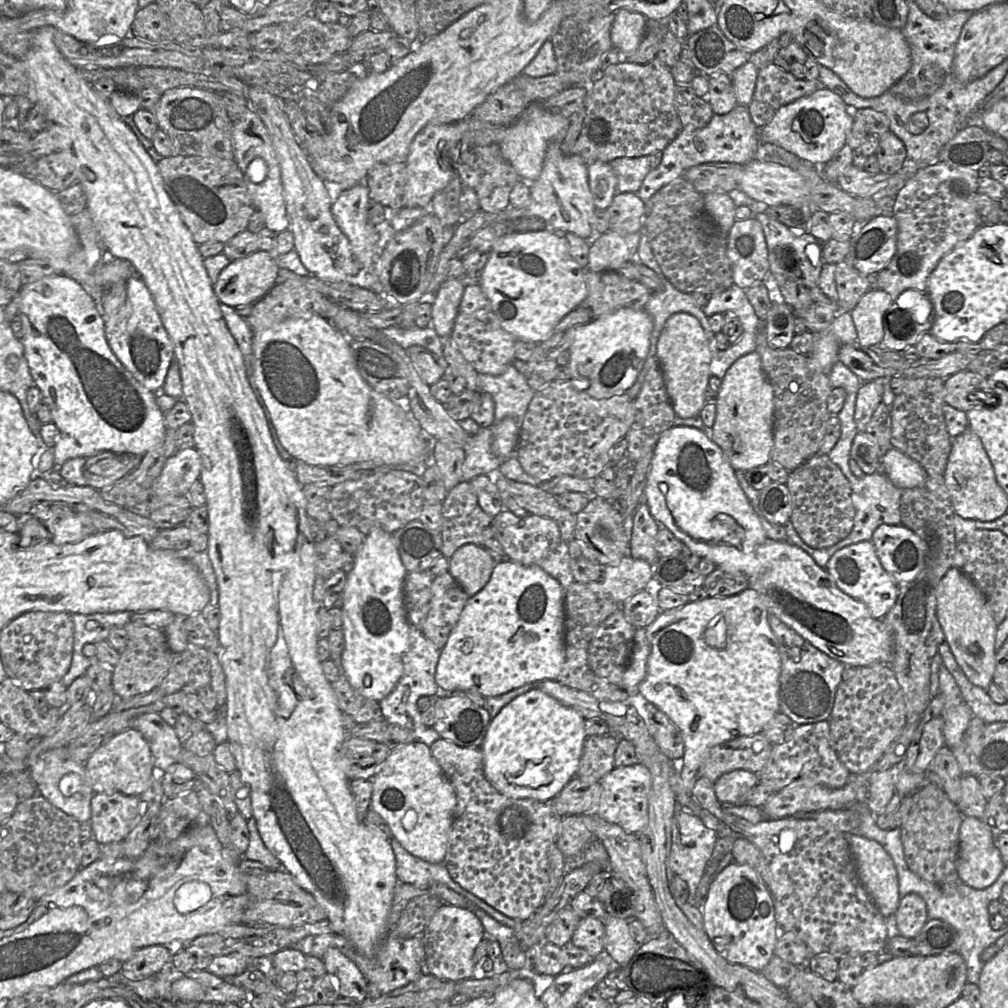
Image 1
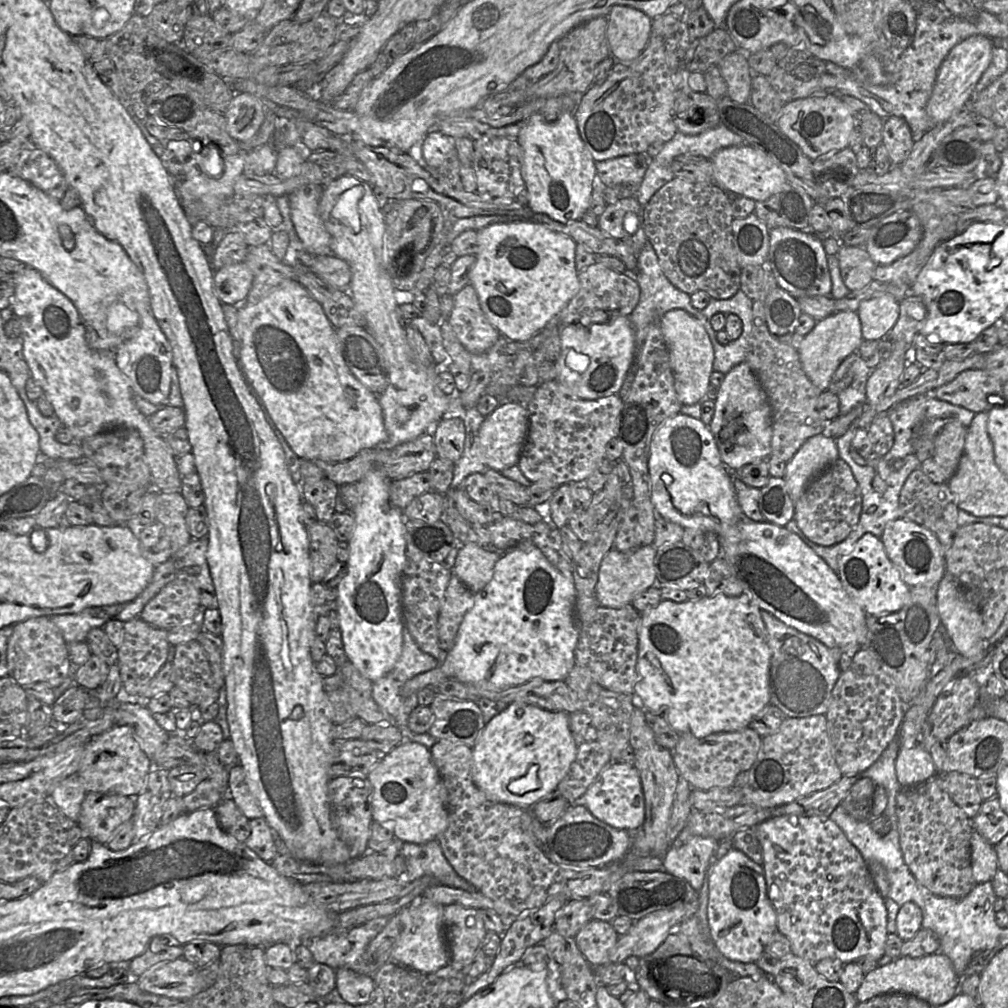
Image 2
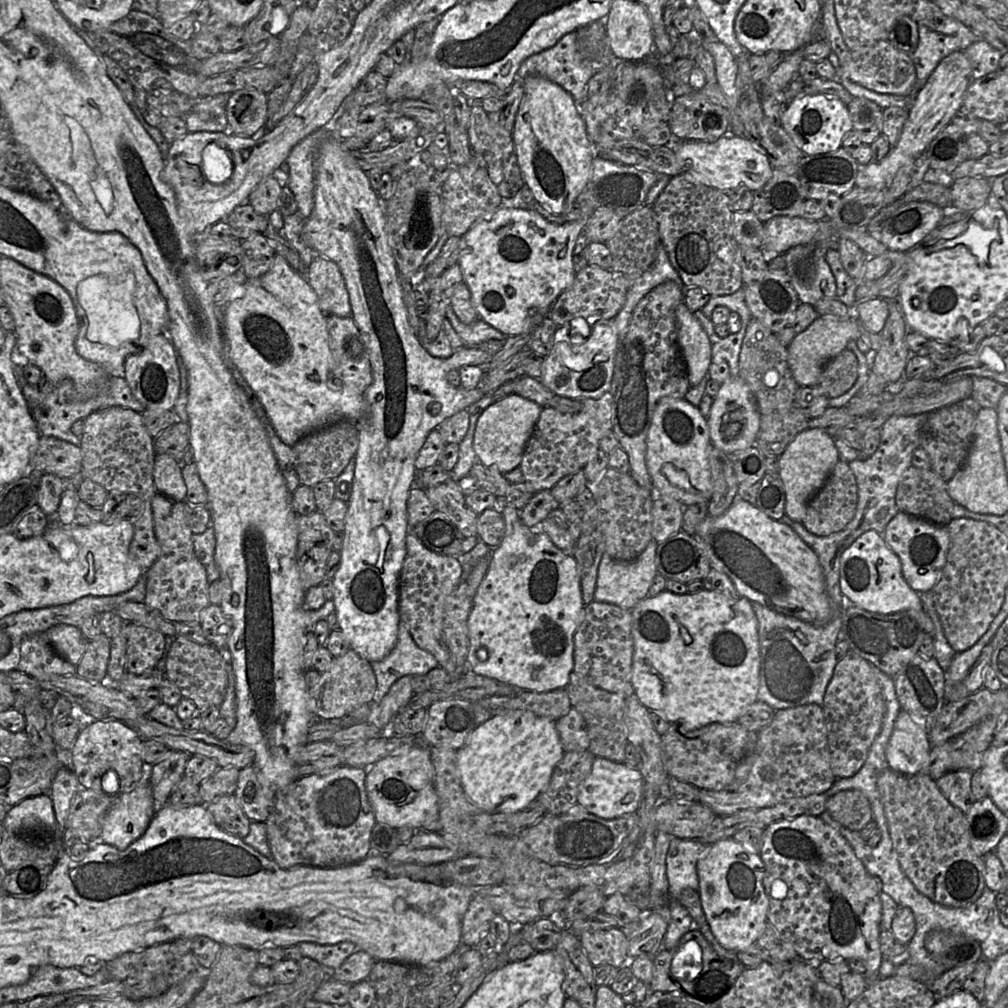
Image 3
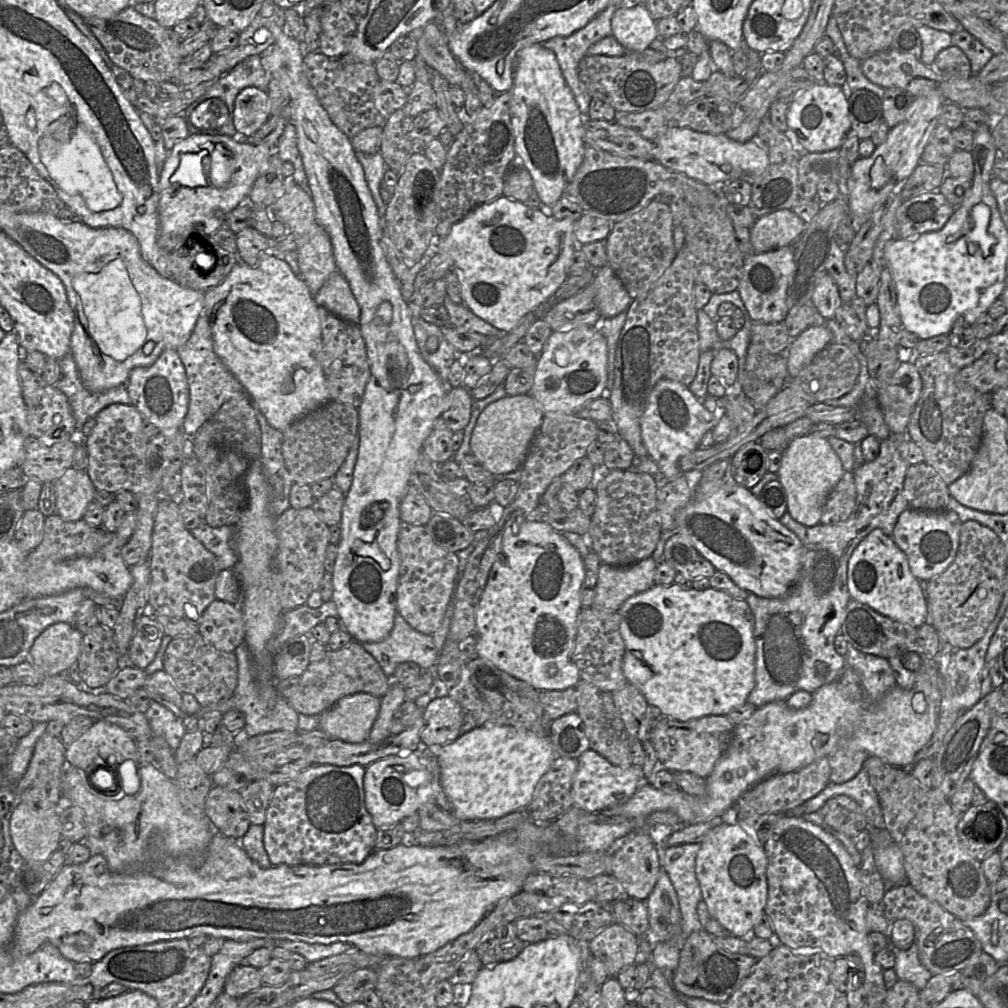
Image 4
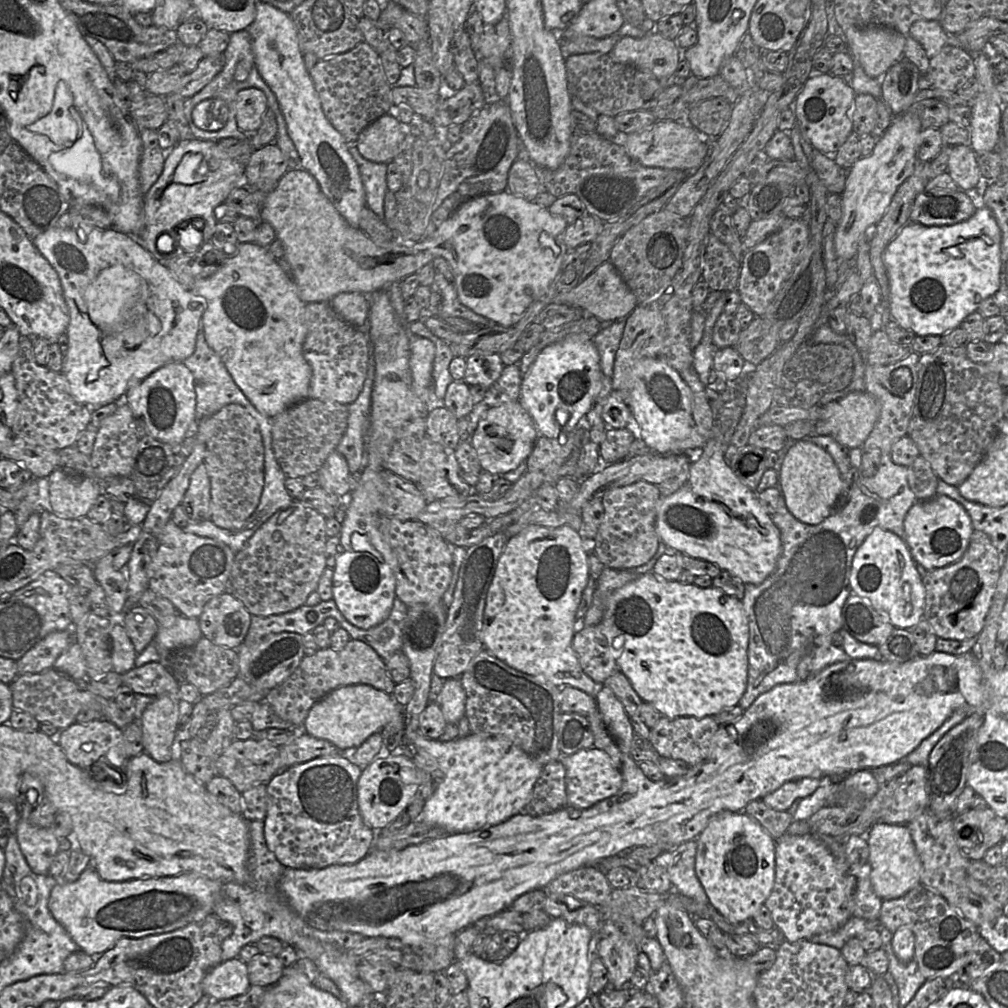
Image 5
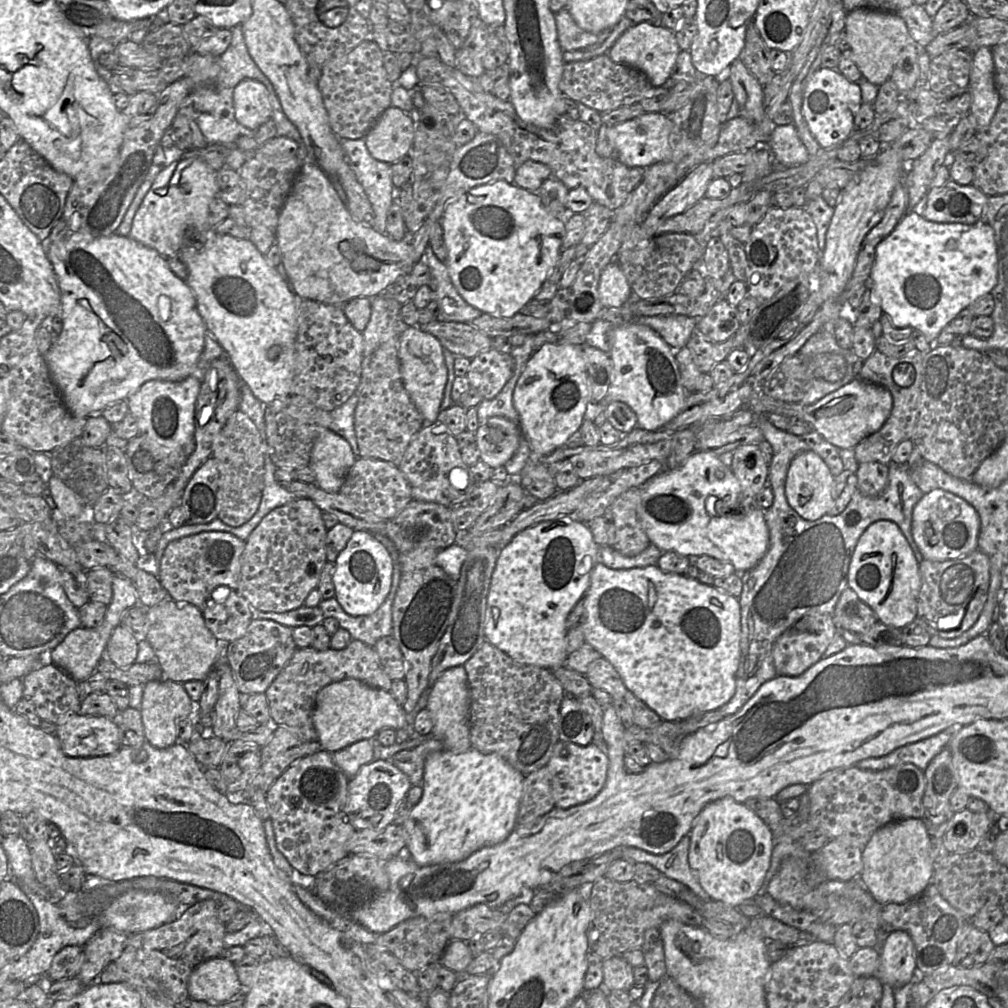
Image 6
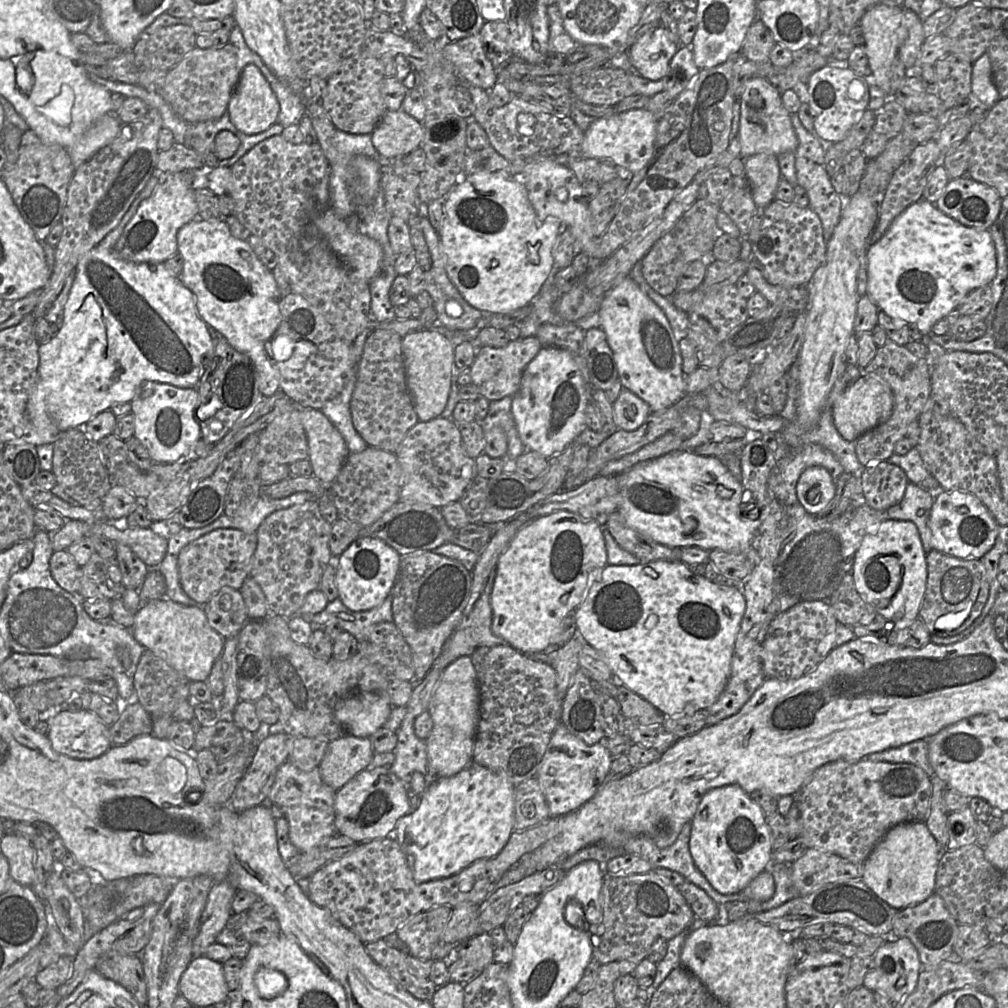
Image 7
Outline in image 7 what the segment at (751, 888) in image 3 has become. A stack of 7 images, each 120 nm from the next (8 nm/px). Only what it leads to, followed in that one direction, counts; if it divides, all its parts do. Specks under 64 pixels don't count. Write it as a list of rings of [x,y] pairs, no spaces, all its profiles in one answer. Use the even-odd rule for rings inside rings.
[[[738,785],[708,790],[691,821],[689,850],[693,861],[720,894],[744,891],[772,863],[773,849],[765,815]]]

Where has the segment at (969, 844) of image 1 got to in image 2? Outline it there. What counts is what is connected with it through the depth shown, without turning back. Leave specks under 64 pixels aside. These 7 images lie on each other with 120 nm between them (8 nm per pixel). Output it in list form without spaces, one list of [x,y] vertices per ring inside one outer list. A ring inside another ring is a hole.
[[[975,830],[971,834],[971,866],[976,884],[991,881],[999,868],[995,847]]]

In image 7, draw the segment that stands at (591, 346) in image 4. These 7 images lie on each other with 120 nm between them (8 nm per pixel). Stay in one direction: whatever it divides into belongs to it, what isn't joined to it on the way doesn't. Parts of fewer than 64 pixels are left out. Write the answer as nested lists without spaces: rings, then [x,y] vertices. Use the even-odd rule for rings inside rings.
[[[542,347],[523,371],[520,388],[513,396],[511,411],[526,451],[535,451],[547,460],[562,453],[572,444],[585,426],[588,399],[580,370],[571,355],[557,347]]]

